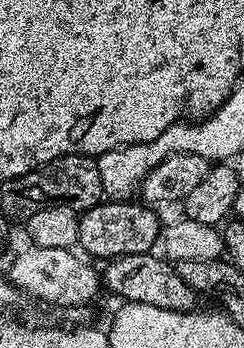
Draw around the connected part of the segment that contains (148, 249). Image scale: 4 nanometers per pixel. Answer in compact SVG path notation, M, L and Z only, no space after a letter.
M104 201L93 205L93 209L82 212L79 217L78 246L82 254L92 260L110 261L126 255L145 255L154 252L161 239L161 222L159 223L159 215L155 210L154 206L142 201Z

